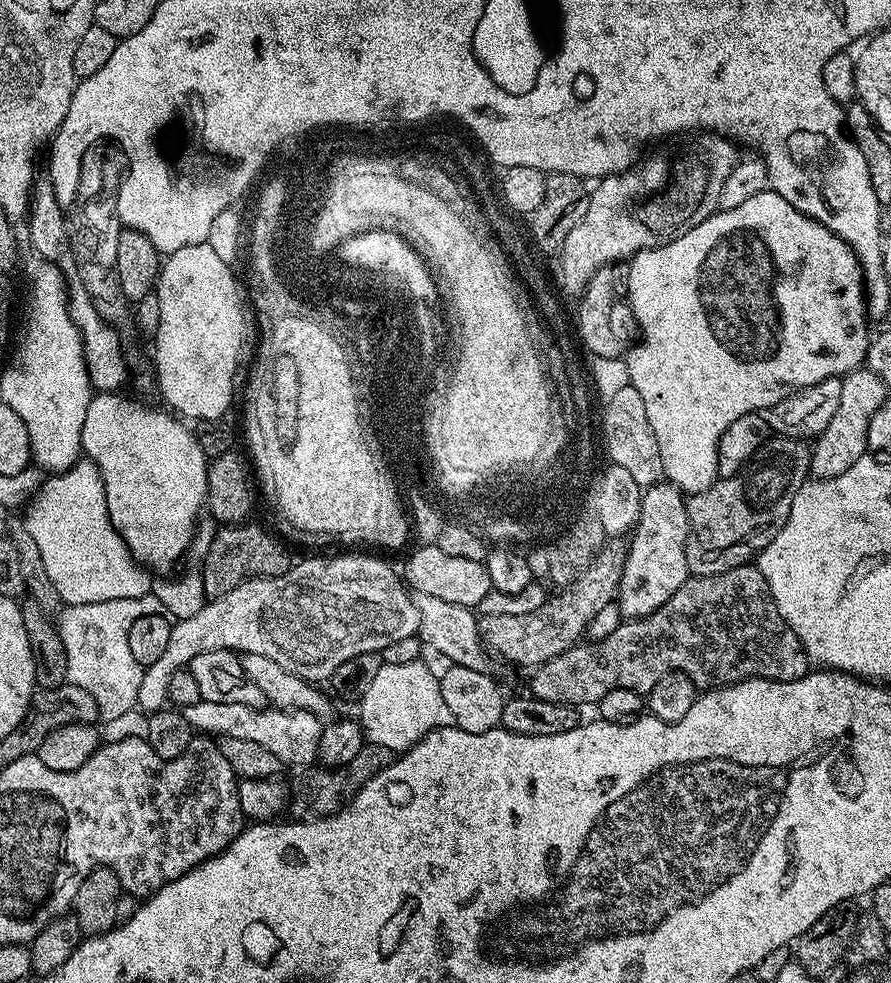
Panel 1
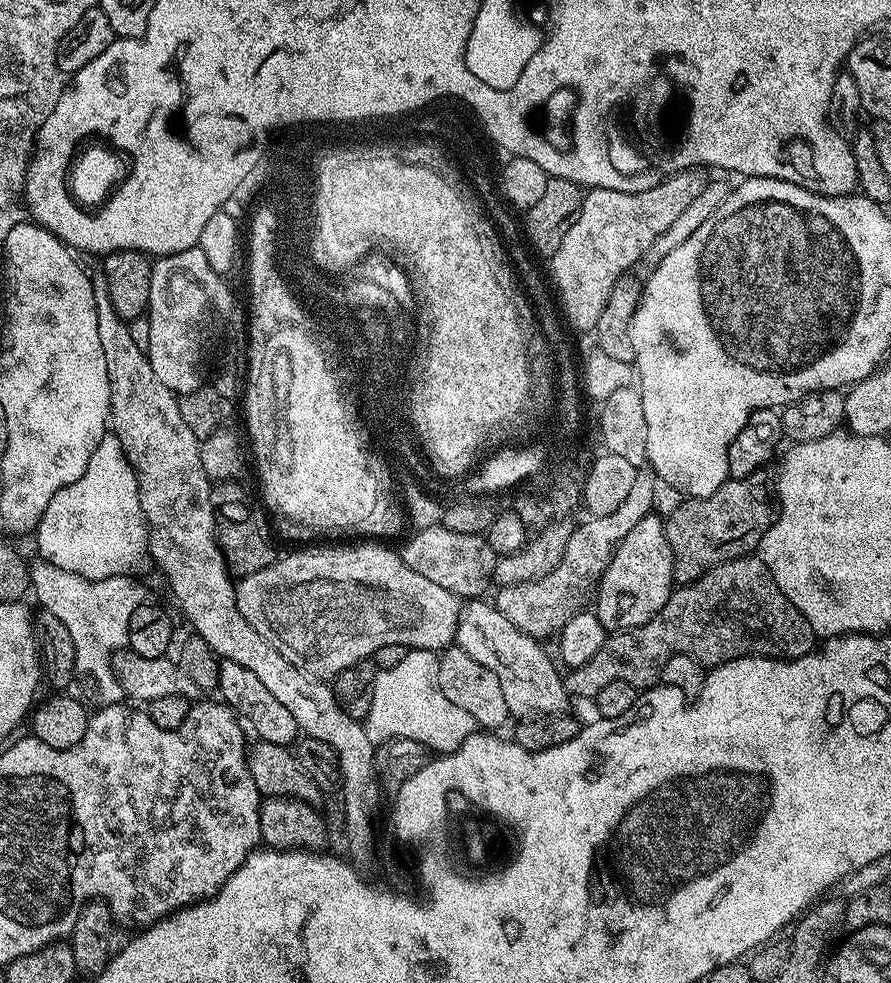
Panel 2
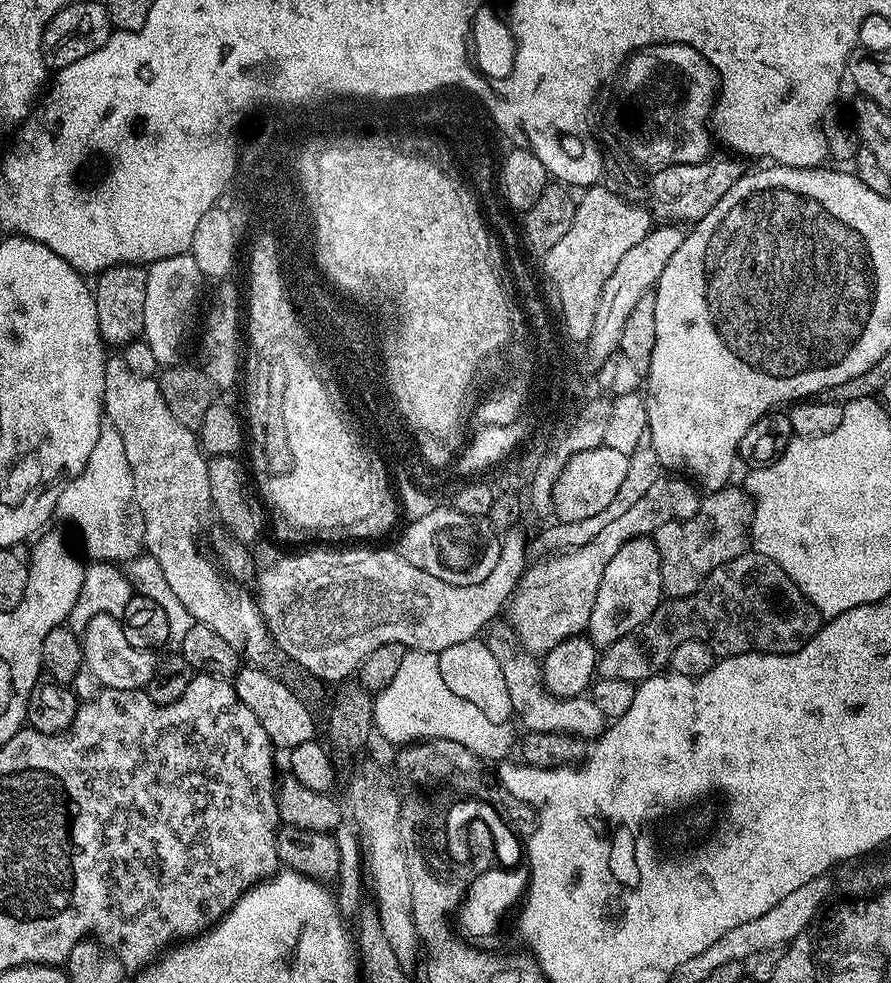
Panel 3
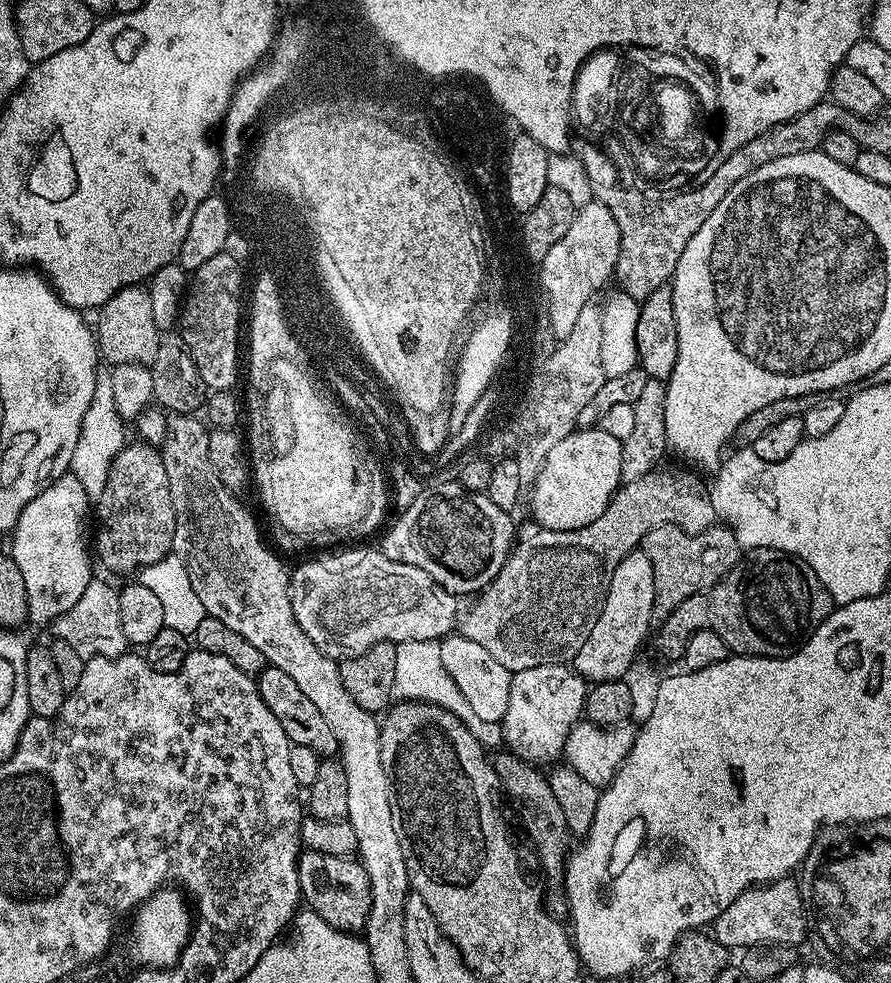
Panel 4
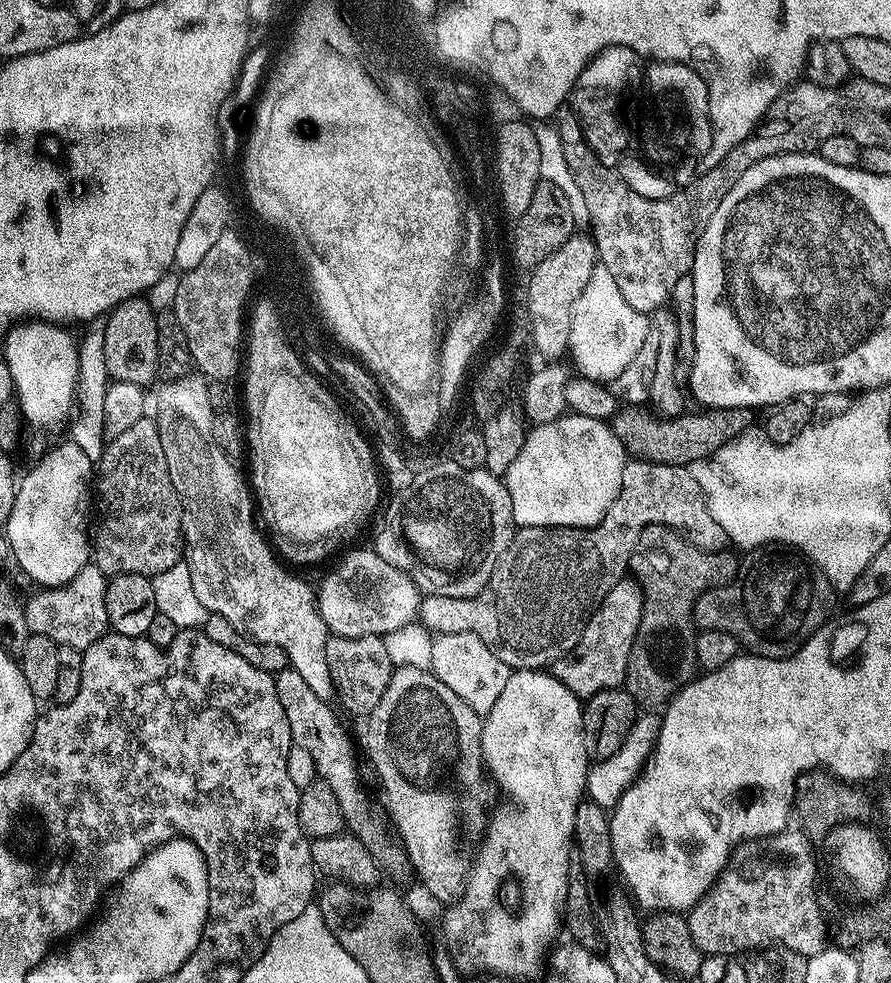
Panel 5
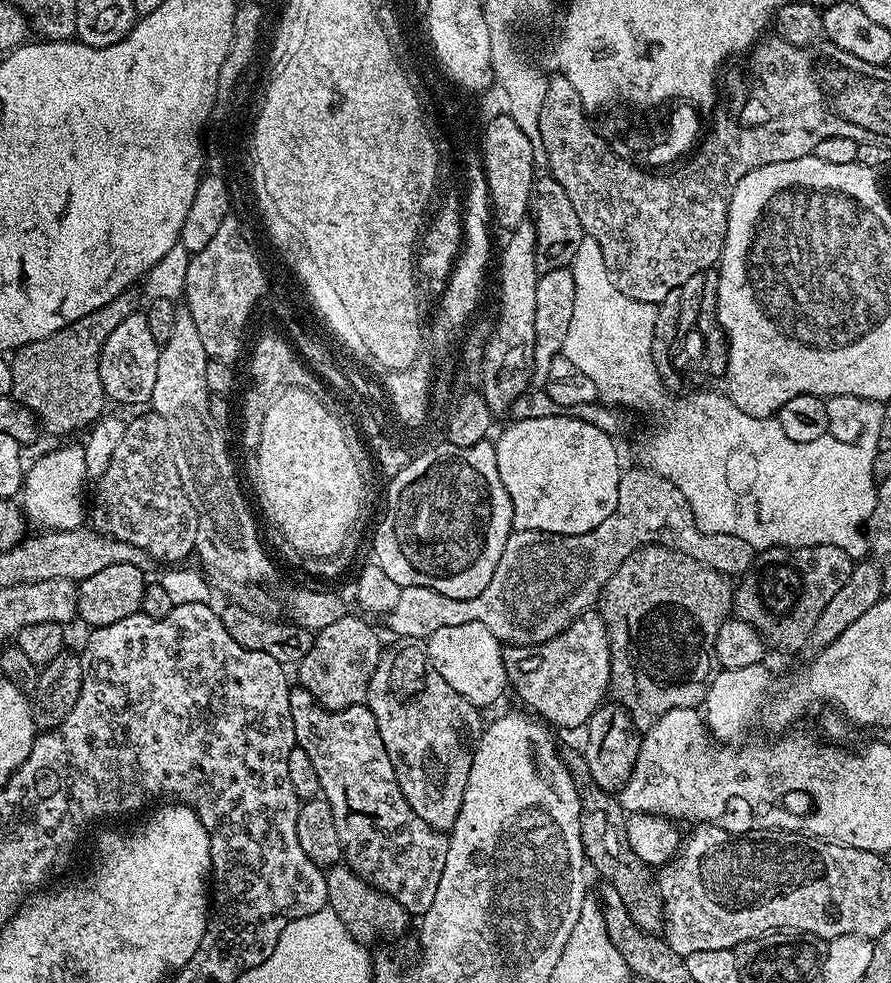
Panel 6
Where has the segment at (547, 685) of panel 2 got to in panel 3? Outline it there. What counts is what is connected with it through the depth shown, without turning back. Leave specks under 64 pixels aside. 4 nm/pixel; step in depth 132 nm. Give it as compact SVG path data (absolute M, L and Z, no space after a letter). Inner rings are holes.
M523 650L514 653L503 653L500 656L502 676L506 678L506 688L510 690L510 706L515 719L533 733L565 732L581 738L599 737L606 727L606 717L598 706L587 695L581 694L575 698L561 698L552 695L542 683L542 668L535 655Z

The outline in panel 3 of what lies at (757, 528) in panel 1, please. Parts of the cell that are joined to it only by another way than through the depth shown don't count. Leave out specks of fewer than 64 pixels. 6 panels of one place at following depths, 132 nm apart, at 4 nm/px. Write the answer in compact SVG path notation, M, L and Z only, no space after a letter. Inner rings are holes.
M725 486L701 499L698 514L688 520L671 520L654 533L660 559L660 587L668 598L697 592L718 566L743 556L750 548L752 519L756 505L743 487Z

